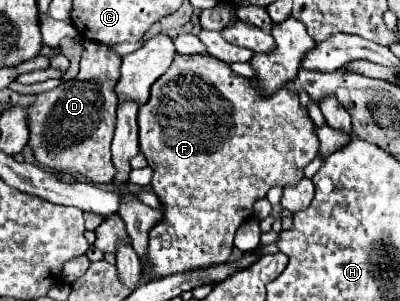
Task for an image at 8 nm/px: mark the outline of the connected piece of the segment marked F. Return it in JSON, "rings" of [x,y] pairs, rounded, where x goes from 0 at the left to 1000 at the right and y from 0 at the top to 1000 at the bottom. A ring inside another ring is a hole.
{"rings":[[[480,179],[480,186],[440,186],[430,219],[420,226],[415,246],[400,252],[400,272],[390,272],[390,286],[380,286],[375,306],[375,332],[350,359],[345,372],[345,472],[350,472],[350,505],[360,512],[360,525],[370,532],[370,551],[380,558],[380,598],[375,618],[385,631],[385,645],[395,651],[400,678],[405,678],[405,731],[375,764],[375,890],[380,910],[355,917],[360,937],[375,937],[385,924],[405,924],[420,910],[445,910],[445,904],[475,904],[475,897],[495,897],[495,890],[520,890],[535,877],[555,877],[570,870],[575,837],[580,837],[580,797],[585,797],[585,771],[590,757],[635,718],[635,671],[650,658],[665,658],[670,631],[680,618],[720,618],[720,611],[740,611],[755,591],[755,558],[765,545],[775,545],[790,525],[795,505],[795,458],[785,445],[785,412],[775,405],[775,385],[765,365],[750,359],[745,346],[745,319],[710,299],[690,299],[690,312],[680,312],[680,326],[640,326],[640,272],[590,252],[570,213],[560,213],[555,199],[535,193],[535,186],[515,186],[515,179]]]}

